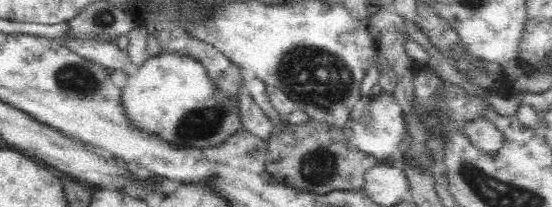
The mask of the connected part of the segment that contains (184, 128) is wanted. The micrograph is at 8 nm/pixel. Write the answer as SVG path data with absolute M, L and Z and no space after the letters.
M159 54L146 59L135 71L121 81L122 107L134 126L171 144L194 149L222 145L240 128L239 101L226 97L210 79L206 67L196 59L182 54Z

